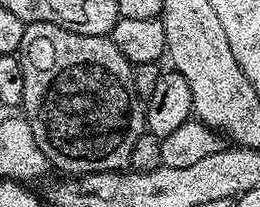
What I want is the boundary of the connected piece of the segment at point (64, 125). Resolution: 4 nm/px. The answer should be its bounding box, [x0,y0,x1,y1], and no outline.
[16,22,147,177]

